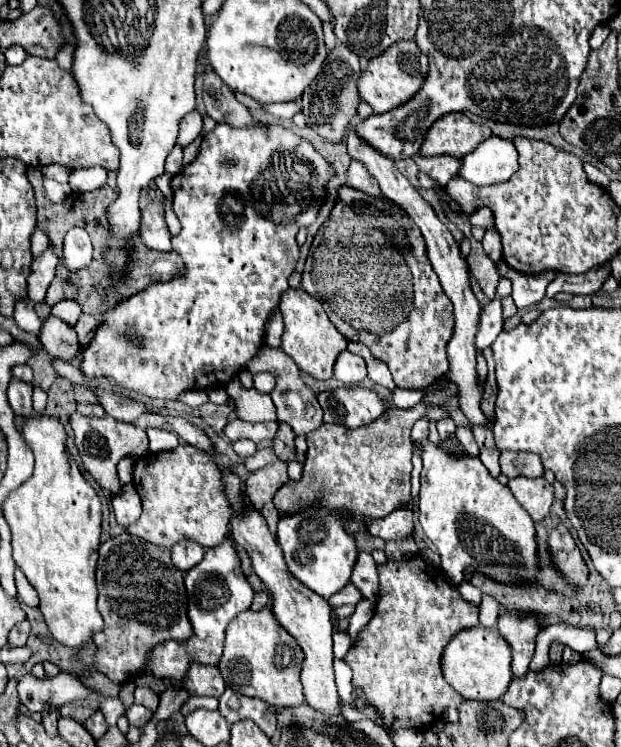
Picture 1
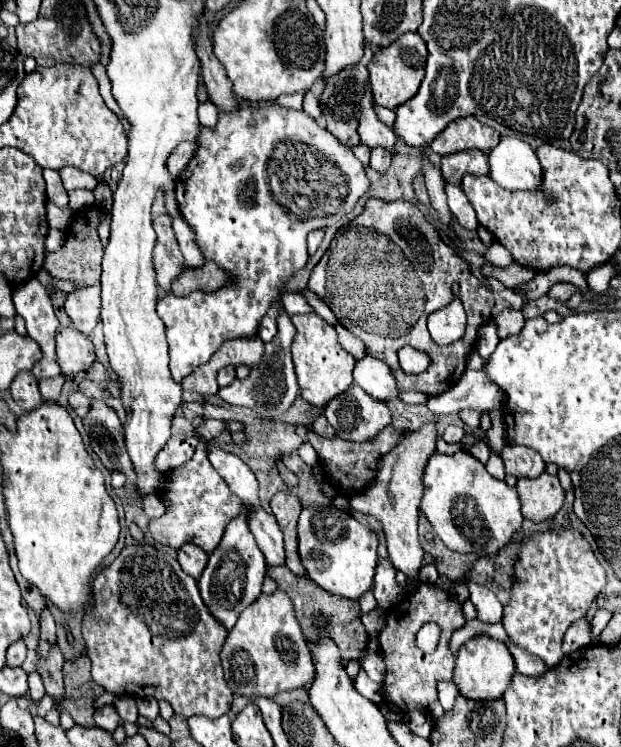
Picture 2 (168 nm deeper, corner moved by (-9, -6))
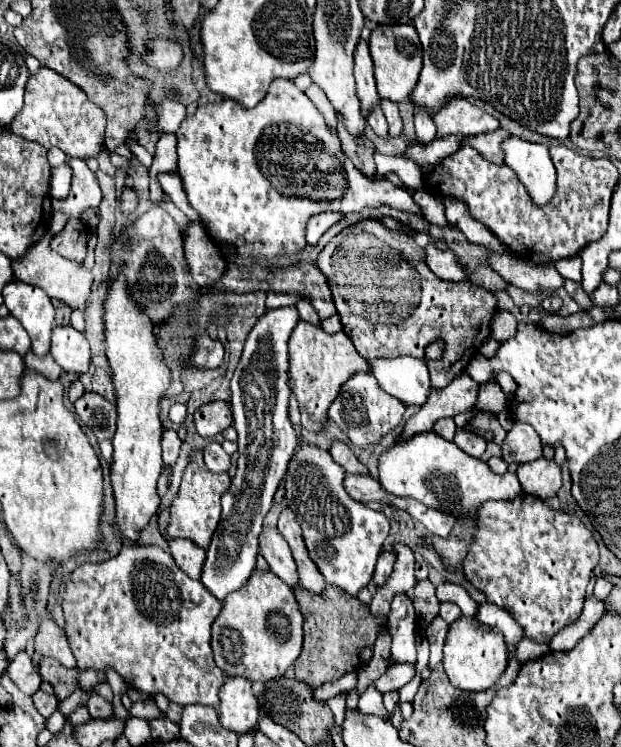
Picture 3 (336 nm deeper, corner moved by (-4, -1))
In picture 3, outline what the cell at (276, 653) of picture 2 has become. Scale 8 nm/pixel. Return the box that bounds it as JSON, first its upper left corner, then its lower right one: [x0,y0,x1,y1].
[211,569,303,681]

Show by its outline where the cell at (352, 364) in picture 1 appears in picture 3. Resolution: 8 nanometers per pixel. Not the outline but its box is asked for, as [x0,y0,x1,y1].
[369,357,431,405]

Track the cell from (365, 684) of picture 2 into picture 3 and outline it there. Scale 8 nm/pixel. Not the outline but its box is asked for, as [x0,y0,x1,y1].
[359,687,391,721]

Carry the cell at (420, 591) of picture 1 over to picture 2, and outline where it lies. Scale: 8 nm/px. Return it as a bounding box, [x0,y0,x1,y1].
[378,584,466,716]

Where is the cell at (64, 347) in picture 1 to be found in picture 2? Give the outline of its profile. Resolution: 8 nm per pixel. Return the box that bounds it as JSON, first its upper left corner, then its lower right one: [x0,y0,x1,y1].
[56,328,94,374]

